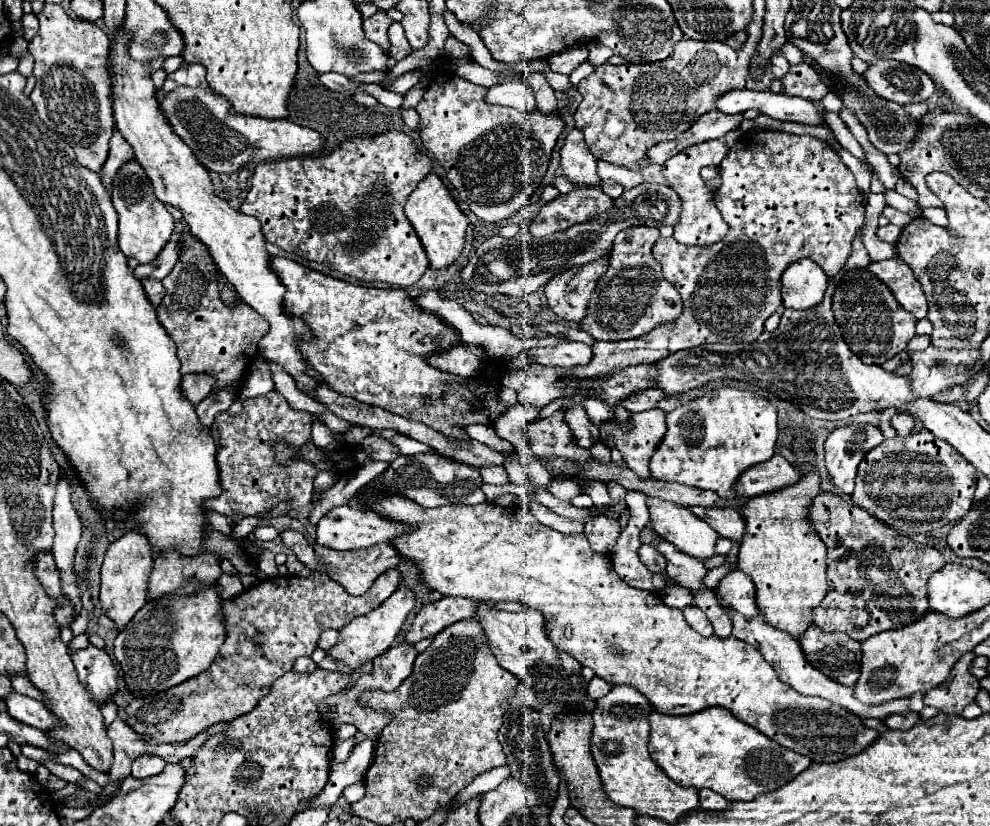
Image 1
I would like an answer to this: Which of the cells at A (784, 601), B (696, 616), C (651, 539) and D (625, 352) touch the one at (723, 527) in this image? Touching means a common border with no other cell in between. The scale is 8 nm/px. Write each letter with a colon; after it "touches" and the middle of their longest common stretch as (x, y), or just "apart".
A: touches (745, 525)
B: apart
C: apart
D: apart

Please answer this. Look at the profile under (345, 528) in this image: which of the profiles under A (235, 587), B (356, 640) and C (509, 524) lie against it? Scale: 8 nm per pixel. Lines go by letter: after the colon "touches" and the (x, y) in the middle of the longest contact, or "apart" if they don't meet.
A: apart
B: apart
C: touches (390, 518)

